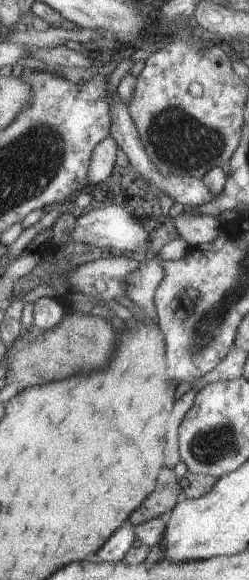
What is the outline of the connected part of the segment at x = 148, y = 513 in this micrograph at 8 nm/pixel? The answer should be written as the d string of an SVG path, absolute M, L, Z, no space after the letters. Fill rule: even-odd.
M165 466L158 474L154 491L128 517L130 523L135 526L148 520L156 519L161 515L168 515L176 507L176 501L178 501L178 495L181 492L179 478L173 469Z

